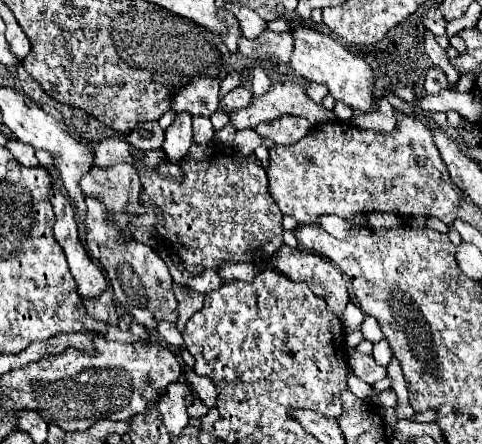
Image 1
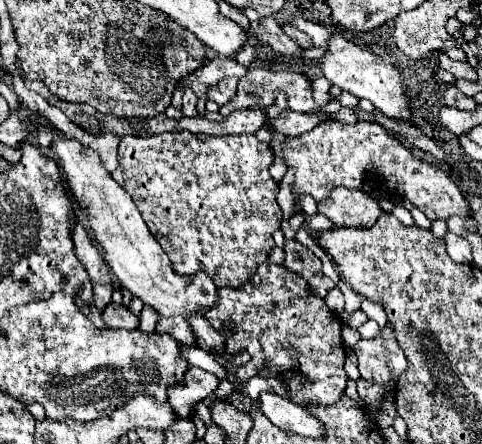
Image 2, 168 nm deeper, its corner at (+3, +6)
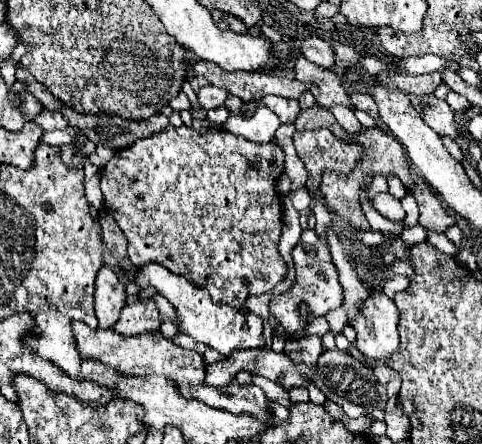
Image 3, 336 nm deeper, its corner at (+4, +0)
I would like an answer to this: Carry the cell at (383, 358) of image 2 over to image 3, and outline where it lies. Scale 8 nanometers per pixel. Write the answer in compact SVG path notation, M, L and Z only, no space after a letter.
M366 263L368 265L368 279L366 281L366 289L368 289L368 299L358 305L358 315L356 319L350 321L350 325L356 331L356 341L358 341L358 349L372 361L382 361L386 363L388 357L398 349L400 337L398 337L398 309L394 305L394 301L390 297L386 297L382 293L382 283L394 277L394 271L390 267L386 267L384 263Z

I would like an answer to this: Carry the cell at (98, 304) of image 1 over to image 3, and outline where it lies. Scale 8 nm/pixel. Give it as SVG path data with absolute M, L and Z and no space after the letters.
M142 299L122 311L120 319L114 325L114 331L120 335L140 335L144 331L156 331L160 329L160 325L162 319L156 303L152 299Z

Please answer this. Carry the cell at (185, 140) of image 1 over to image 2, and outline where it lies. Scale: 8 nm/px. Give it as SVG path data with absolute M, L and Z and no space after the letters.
M185 89L185 93L183 93L181 113L183 113L183 117L195 117L195 95L191 89Z

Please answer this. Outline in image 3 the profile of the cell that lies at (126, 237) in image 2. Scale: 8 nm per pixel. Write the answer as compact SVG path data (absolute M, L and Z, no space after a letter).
M150 263L144 265L136 277L128 277L130 281L138 283L138 287L148 287L154 285L156 291L160 295L164 295L178 311L178 327L184 335L190 335L192 339L206 343L210 347L214 347L218 353L222 355L230 355L234 349L246 349L246 347L264 347L264 321L262 317L254 315L254 313L242 313L242 311L234 311L232 307L226 307L222 303L214 303L208 295L206 289L196 287L194 283L190 283L188 279L170 273L166 267L160 267L158 263Z

